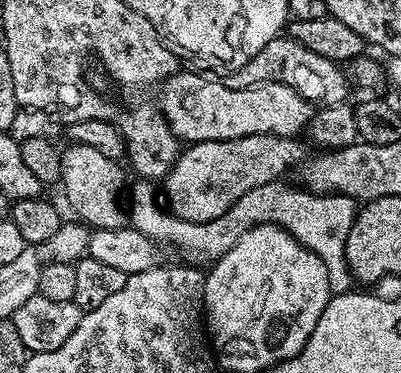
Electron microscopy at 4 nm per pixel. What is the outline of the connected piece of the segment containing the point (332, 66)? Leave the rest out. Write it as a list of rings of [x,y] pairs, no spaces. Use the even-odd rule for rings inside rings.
[[[277,37],[270,41],[270,45],[266,45],[262,53],[254,53],[254,57],[246,61],[246,65],[233,71],[225,70],[222,79],[230,89],[257,87],[259,83],[286,85],[309,103],[325,107],[333,107],[335,103],[343,103],[349,98],[347,95],[350,79],[341,64],[306,49],[306,45],[302,45],[297,39],[287,37]]]

